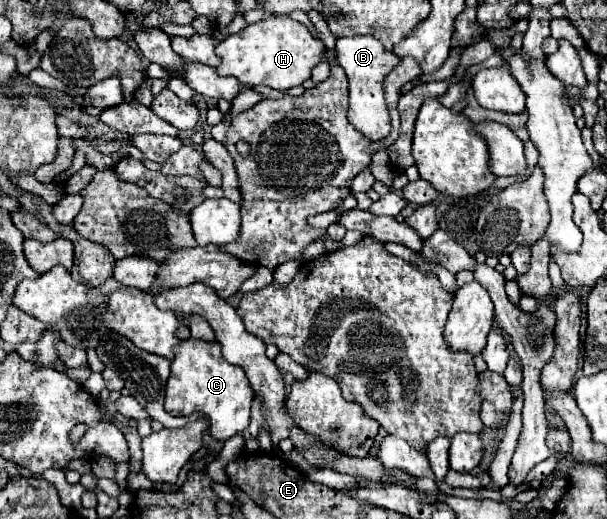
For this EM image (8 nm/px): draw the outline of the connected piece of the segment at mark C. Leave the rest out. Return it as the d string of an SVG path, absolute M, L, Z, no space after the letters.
M188 338L182 340L182 346L178 346L174 352L176 356L170 366L172 372L166 384L164 410L172 416L190 416L194 412L208 416L212 424L212 436L222 442L244 432L250 424L250 406L254 400L244 370L226 362L218 342Z

